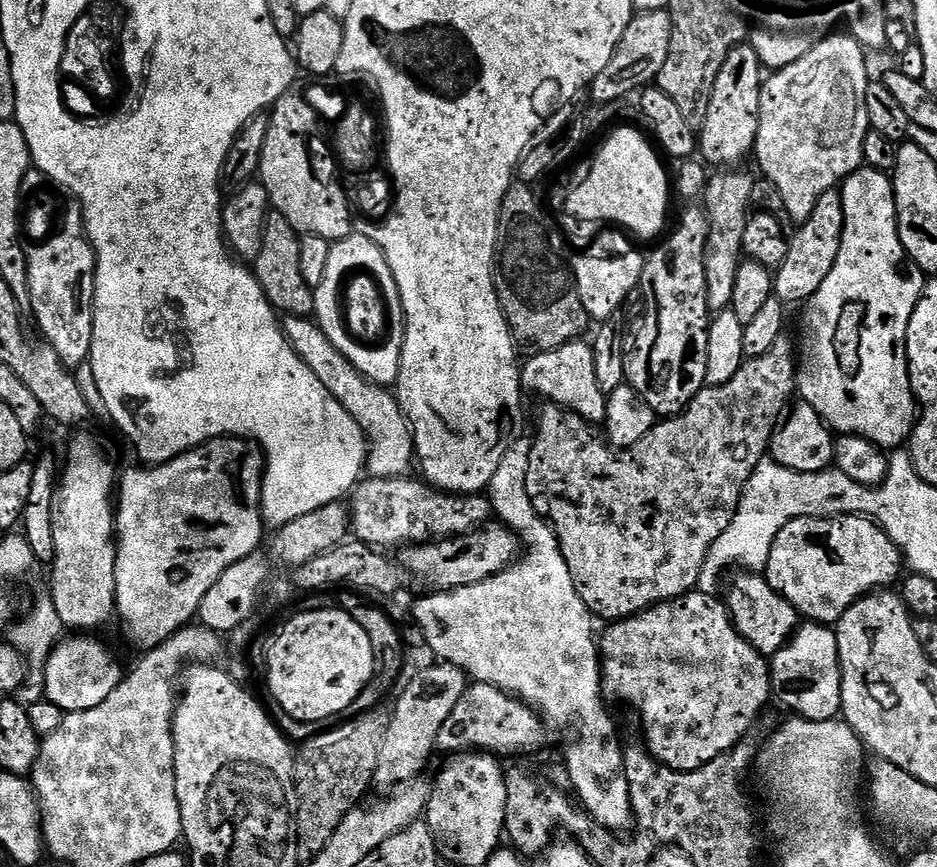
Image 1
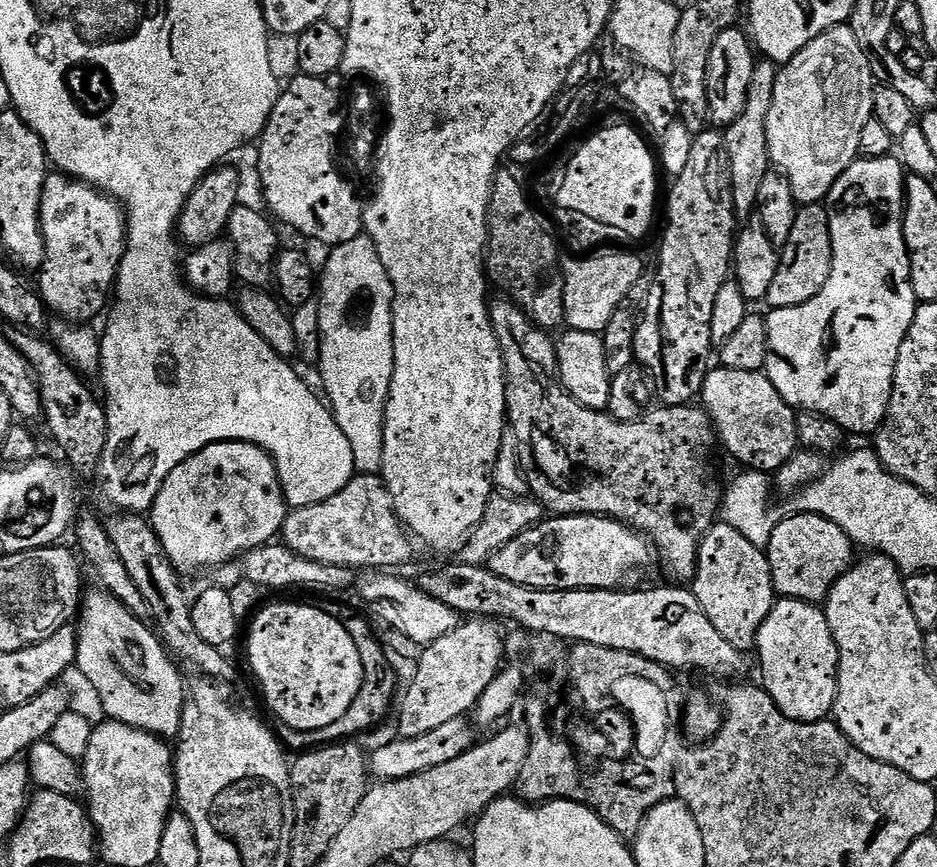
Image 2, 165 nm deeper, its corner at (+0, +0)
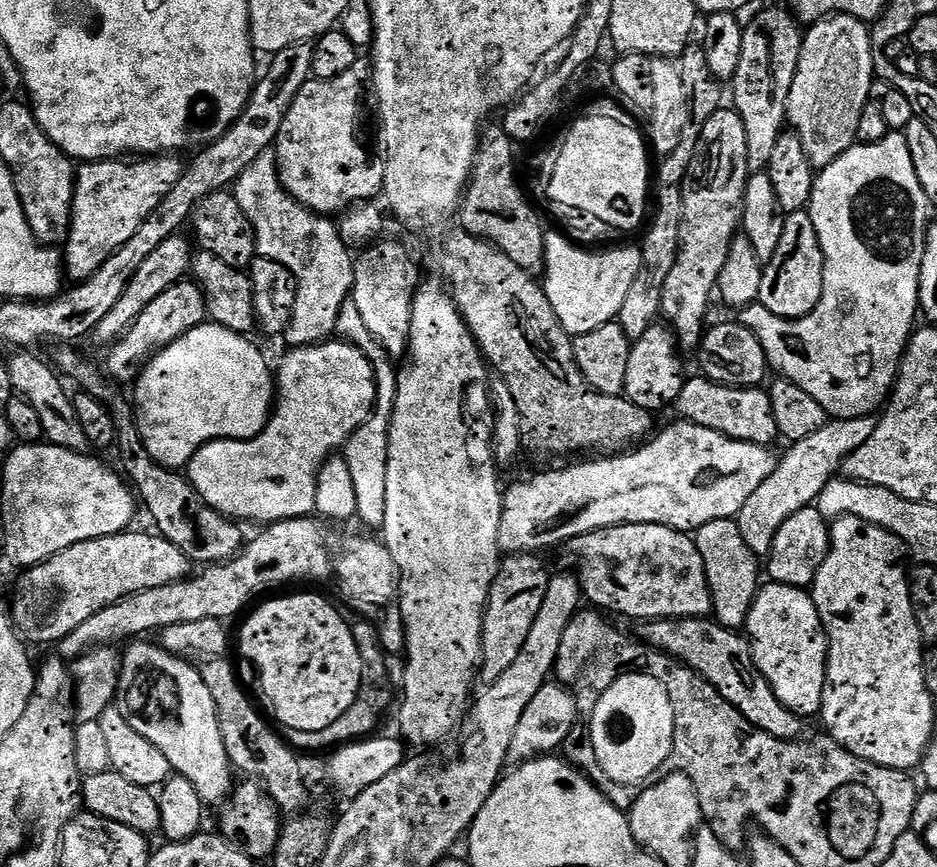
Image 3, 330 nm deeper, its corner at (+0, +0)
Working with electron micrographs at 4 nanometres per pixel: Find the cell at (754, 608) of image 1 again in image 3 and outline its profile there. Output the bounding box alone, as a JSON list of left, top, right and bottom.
[694,519,762,629]

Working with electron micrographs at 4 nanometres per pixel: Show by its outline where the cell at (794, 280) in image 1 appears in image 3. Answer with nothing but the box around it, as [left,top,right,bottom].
[759,210,824,320]

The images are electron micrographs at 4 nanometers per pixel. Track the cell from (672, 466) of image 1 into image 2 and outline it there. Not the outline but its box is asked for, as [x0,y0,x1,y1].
[490,298,722,582]

